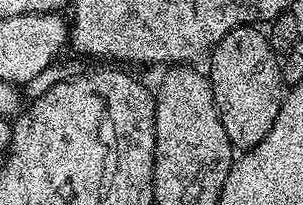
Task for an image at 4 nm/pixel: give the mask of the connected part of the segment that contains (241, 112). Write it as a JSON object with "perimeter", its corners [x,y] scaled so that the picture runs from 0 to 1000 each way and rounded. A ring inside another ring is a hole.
{"perimeter":[[[828,122],[749,156],[683,283],[683,376],[703,420],[723,576],[759,702],[795,741],[825,732],[881,663],[881,644],[894,644],[894,605],[908,605],[908,566],[921,566],[934,473],[931,307],[894,234],[884,180],[848,146],[858,141],[845,122]]]}

